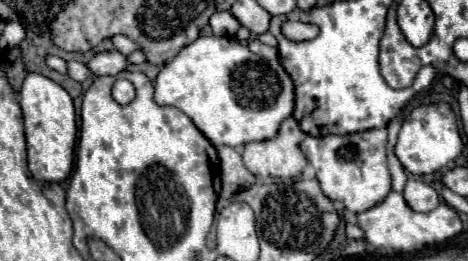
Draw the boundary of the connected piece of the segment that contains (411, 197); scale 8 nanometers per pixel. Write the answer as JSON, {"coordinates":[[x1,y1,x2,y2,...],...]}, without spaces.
{"coordinates":[[410,179,410,181,406,183,402,195,404,195,406,203,408,203,414,211,422,211,422,213,432,211,432,209,440,203,438,193,434,191,434,187,426,185,426,183,418,181,418,179]]}

